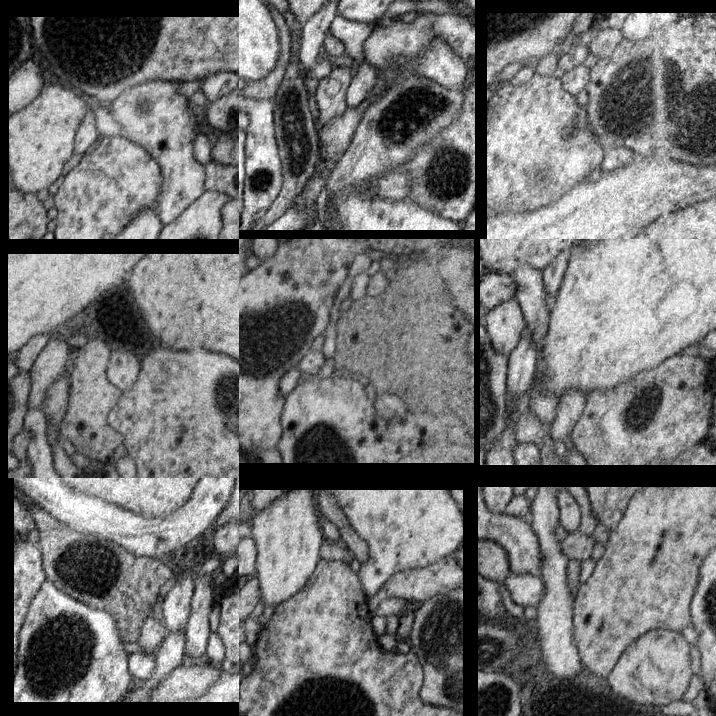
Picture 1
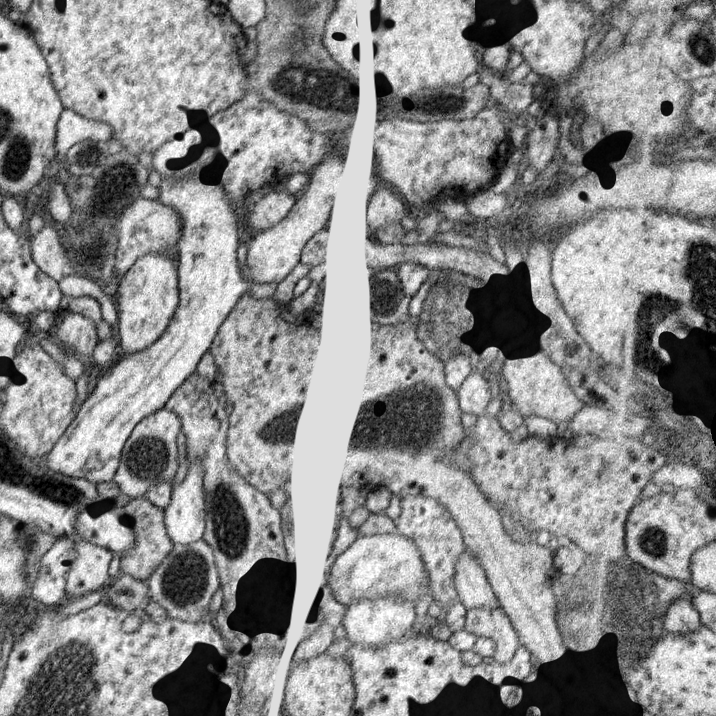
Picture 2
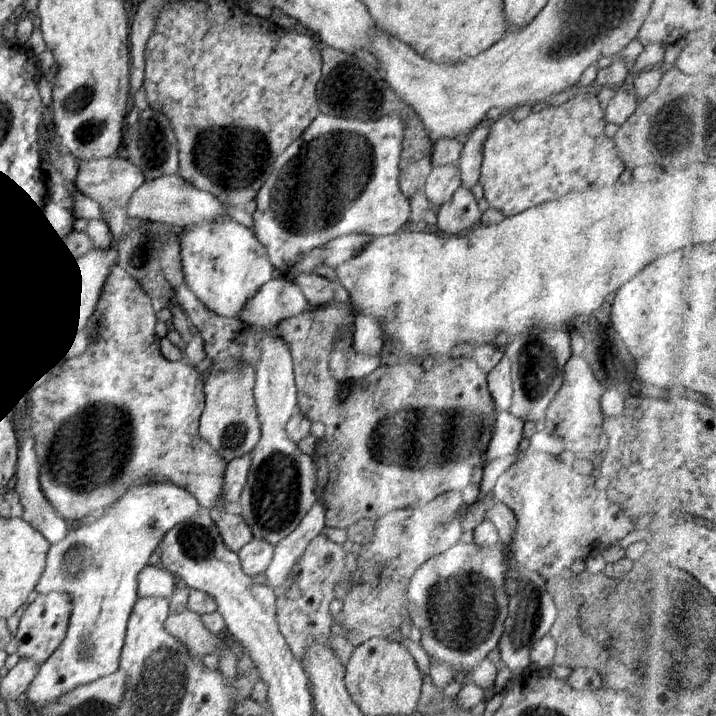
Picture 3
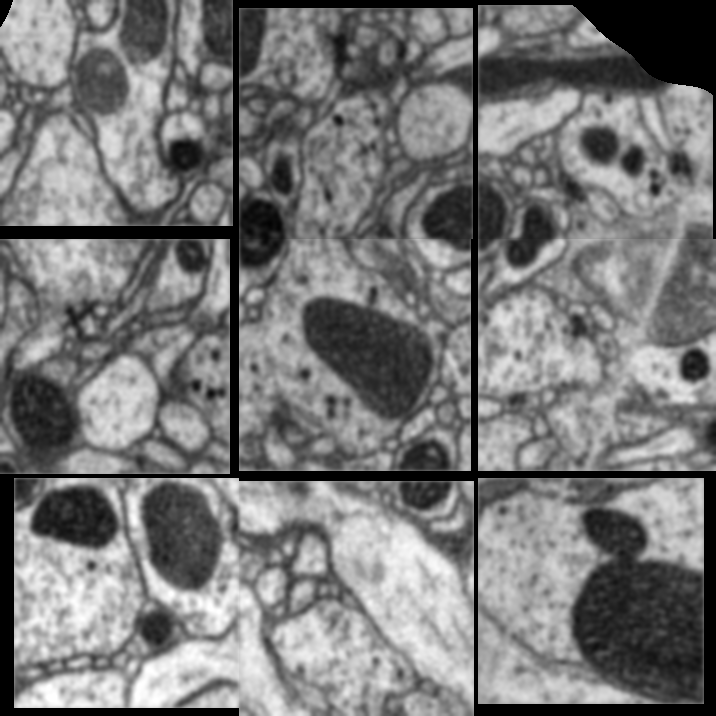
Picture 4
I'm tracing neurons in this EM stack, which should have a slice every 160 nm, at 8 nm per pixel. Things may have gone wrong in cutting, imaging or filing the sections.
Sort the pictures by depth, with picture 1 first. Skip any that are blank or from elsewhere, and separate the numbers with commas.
1, 3, 4, 2

